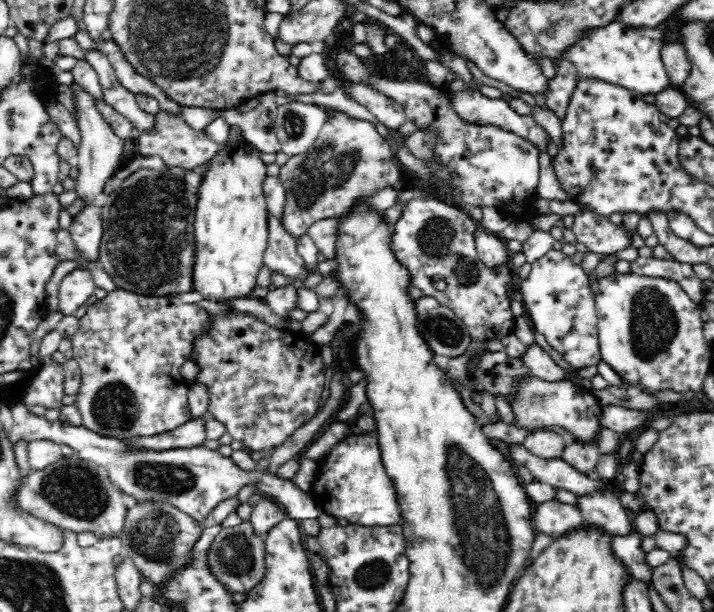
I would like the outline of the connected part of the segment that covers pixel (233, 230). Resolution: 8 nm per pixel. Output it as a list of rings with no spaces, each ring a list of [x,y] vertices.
[[[244,137],[238,138],[234,146],[222,145],[208,160],[208,170],[203,174],[202,184],[197,189],[194,206],[195,263],[193,266],[193,290],[208,301],[230,301],[239,297],[250,297],[257,286],[258,270],[263,266],[263,256],[269,241],[269,210],[265,197],[265,178],[268,164],[260,158],[258,150]]]

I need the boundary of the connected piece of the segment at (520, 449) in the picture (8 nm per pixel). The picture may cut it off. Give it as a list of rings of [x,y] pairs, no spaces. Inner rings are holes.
[[[513,443],[510,446],[508,460],[515,466],[526,466],[534,475],[534,480],[556,489],[568,490],[577,496],[605,487],[605,481],[590,479],[585,473],[570,466],[564,459],[536,457],[522,443]]]

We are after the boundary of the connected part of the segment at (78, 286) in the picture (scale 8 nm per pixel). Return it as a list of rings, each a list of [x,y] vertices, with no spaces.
[[[79,267],[70,271],[59,284],[57,297],[60,300],[60,312],[64,316],[74,315],[96,290],[92,275],[86,268]]]

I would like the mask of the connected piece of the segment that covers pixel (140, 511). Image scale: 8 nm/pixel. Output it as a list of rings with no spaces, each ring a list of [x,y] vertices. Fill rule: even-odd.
[[[138,500],[132,508],[126,508],[125,525],[120,538],[124,541],[126,554],[133,558],[142,578],[158,586],[170,570],[187,562],[190,548],[202,530],[202,524],[192,515],[169,502]]]

